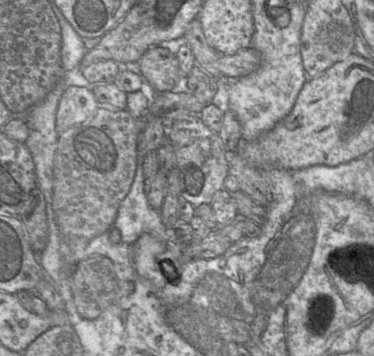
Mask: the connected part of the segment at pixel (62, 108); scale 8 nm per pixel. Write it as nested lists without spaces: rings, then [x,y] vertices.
[[[68,86],[60,97],[56,112],[58,134],[87,120],[98,108],[92,90],[84,87]]]

